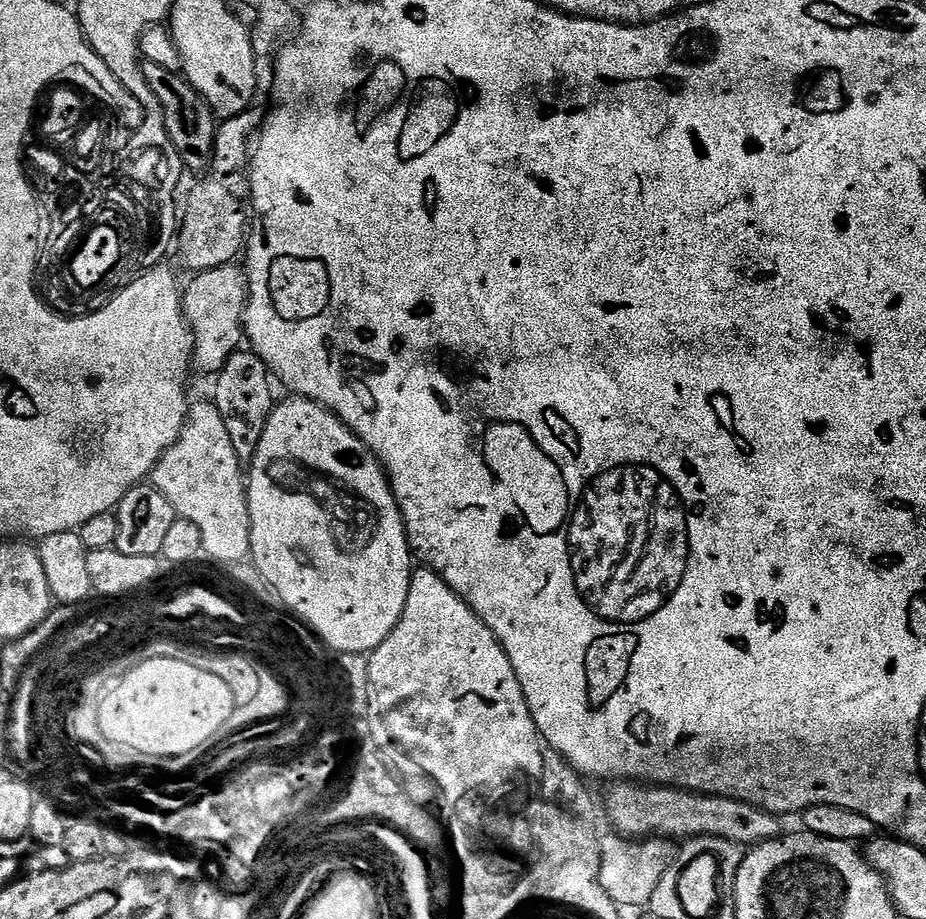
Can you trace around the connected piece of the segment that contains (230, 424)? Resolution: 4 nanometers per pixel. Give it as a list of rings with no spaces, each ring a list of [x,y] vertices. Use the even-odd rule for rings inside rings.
[[[238,350],[224,363],[224,368],[215,377],[216,396],[214,403],[218,414],[222,414],[222,422],[226,422],[226,434],[230,434],[230,443],[240,455],[241,461],[251,461],[258,450],[258,442],[262,442],[262,430],[266,430],[268,415],[272,413],[273,377],[268,371],[266,362],[258,358],[251,350]]]

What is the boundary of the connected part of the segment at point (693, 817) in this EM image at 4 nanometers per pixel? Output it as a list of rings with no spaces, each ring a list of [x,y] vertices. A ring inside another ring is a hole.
[[[616,782],[611,785],[604,808],[619,835],[629,838],[691,838],[717,836],[741,846],[755,846],[781,835],[781,821],[771,812],[725,796],[706,796],[671,786],[649,786],[644,782]]]

